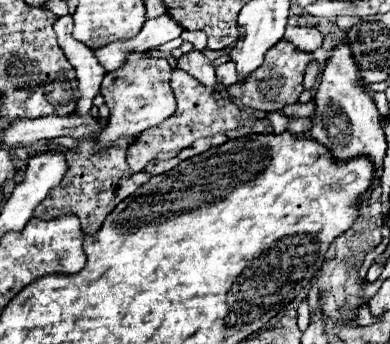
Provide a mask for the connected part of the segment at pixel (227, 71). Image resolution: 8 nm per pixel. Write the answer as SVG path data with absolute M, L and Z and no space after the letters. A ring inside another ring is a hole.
M224 62L216 68L216 78L220 84L230 86L236 82L236 64L234 62Z

